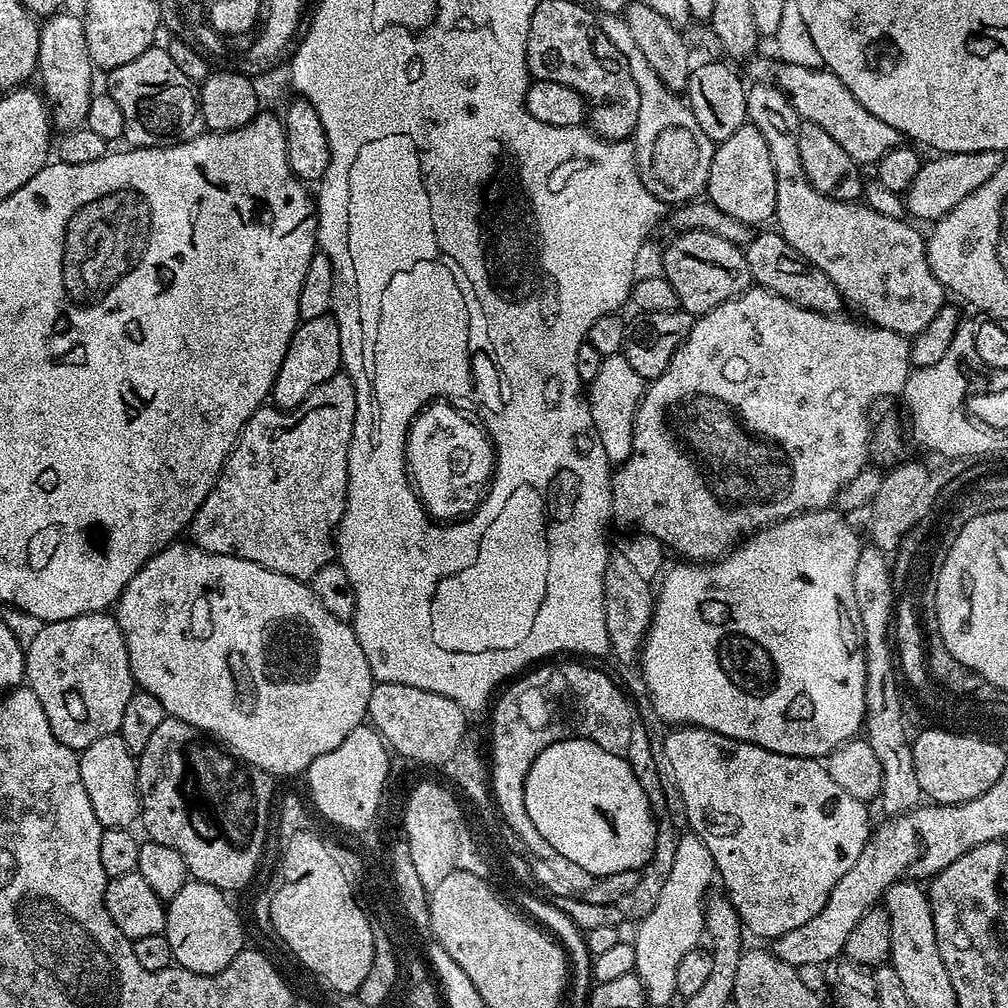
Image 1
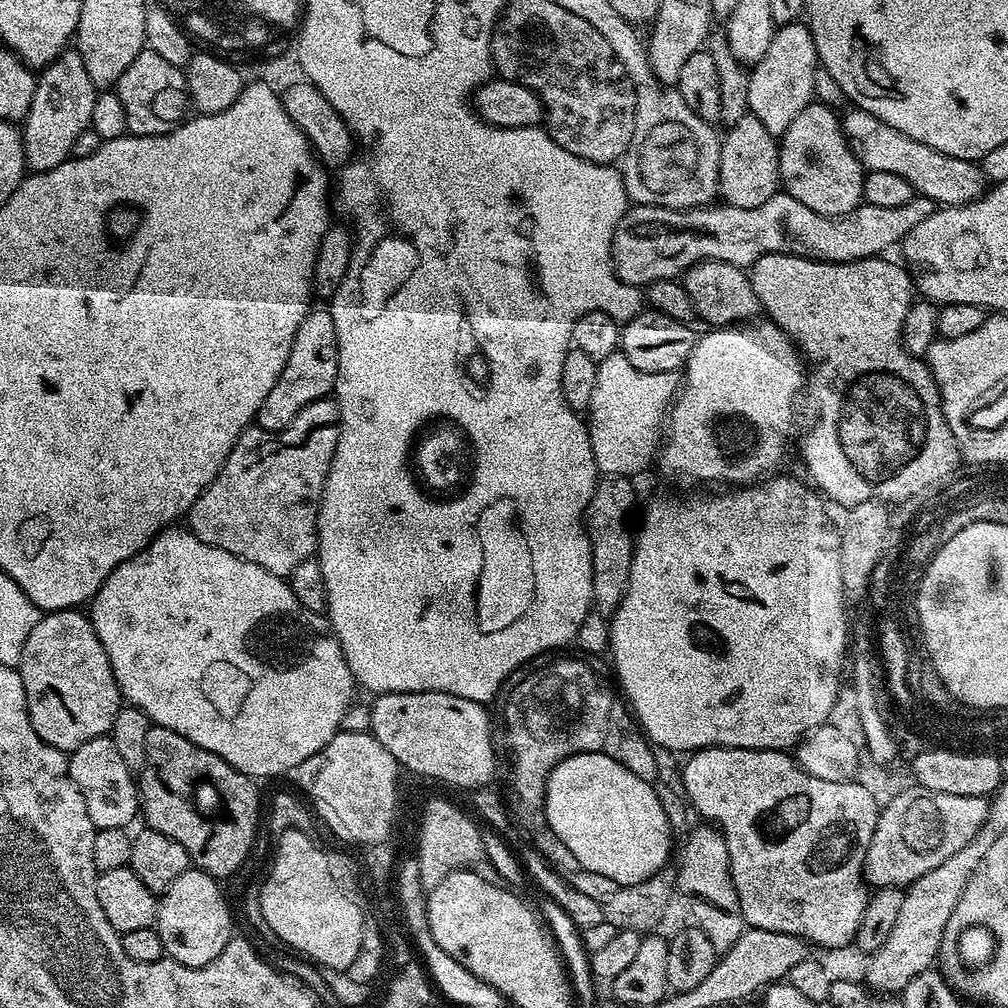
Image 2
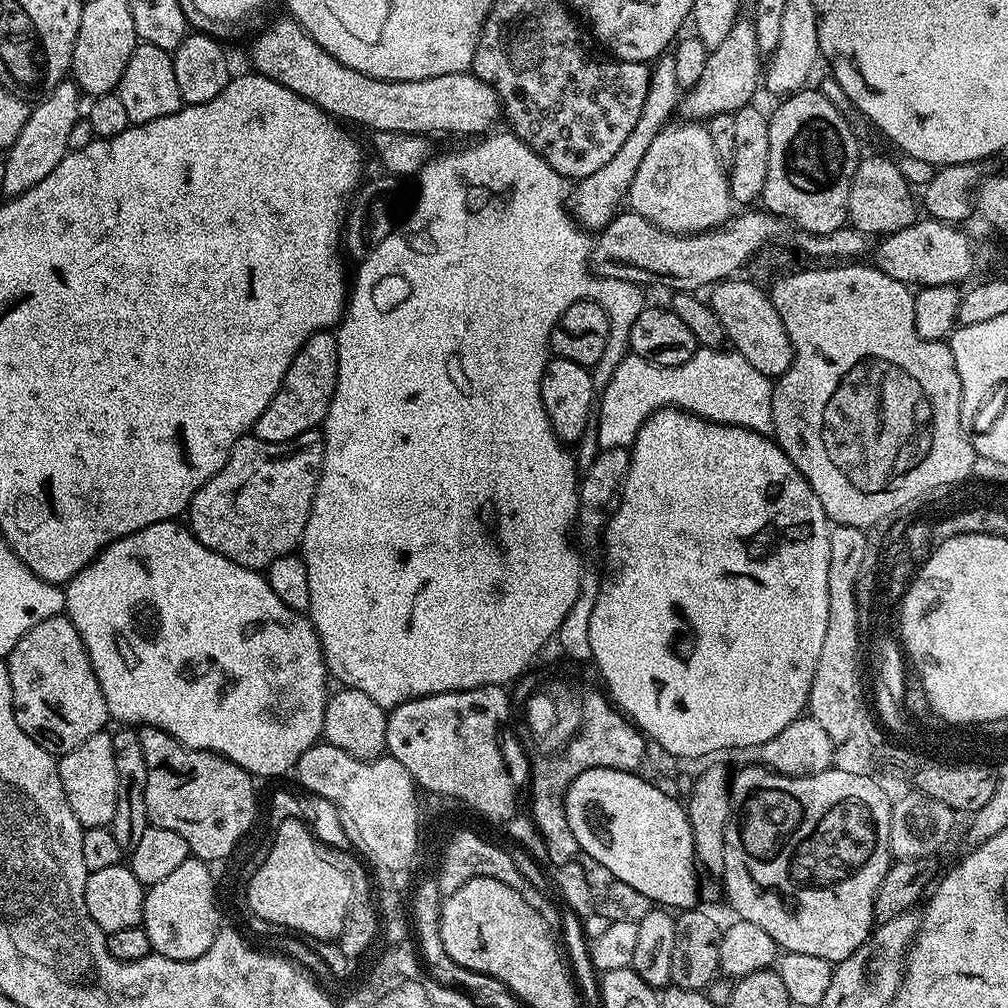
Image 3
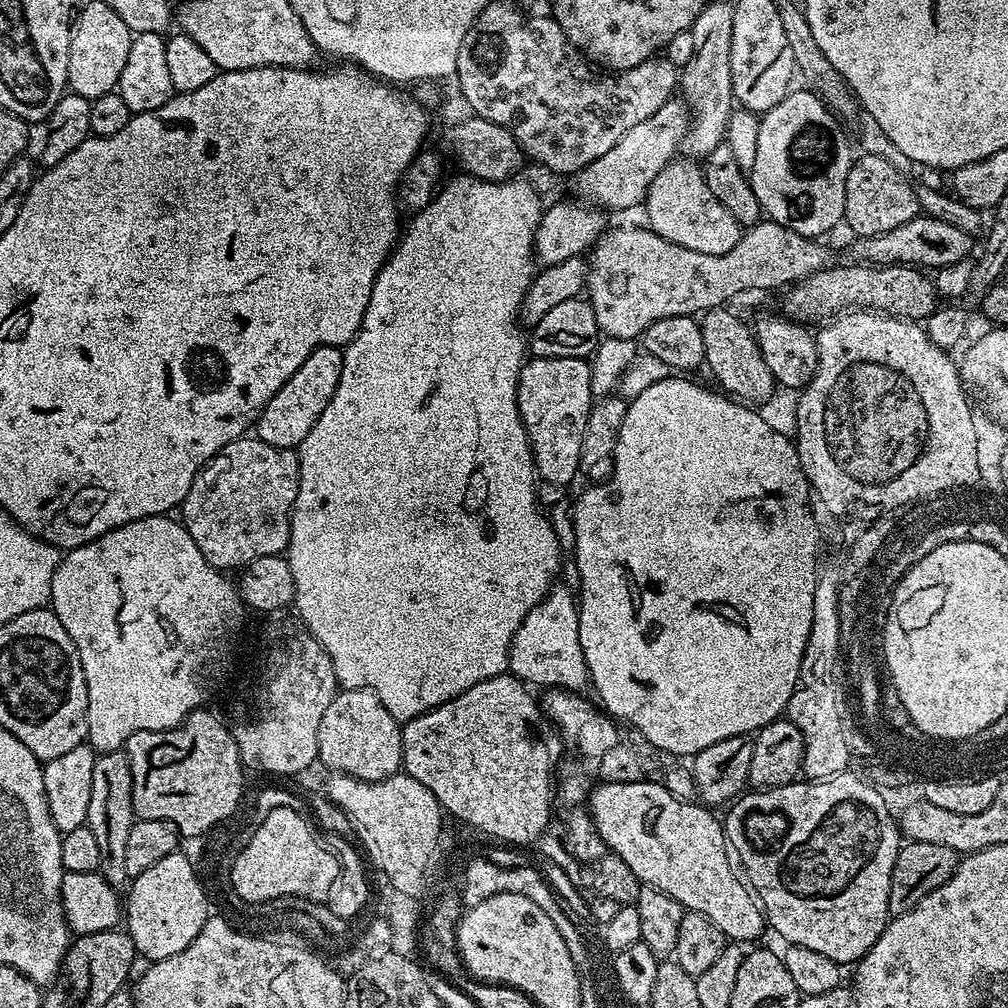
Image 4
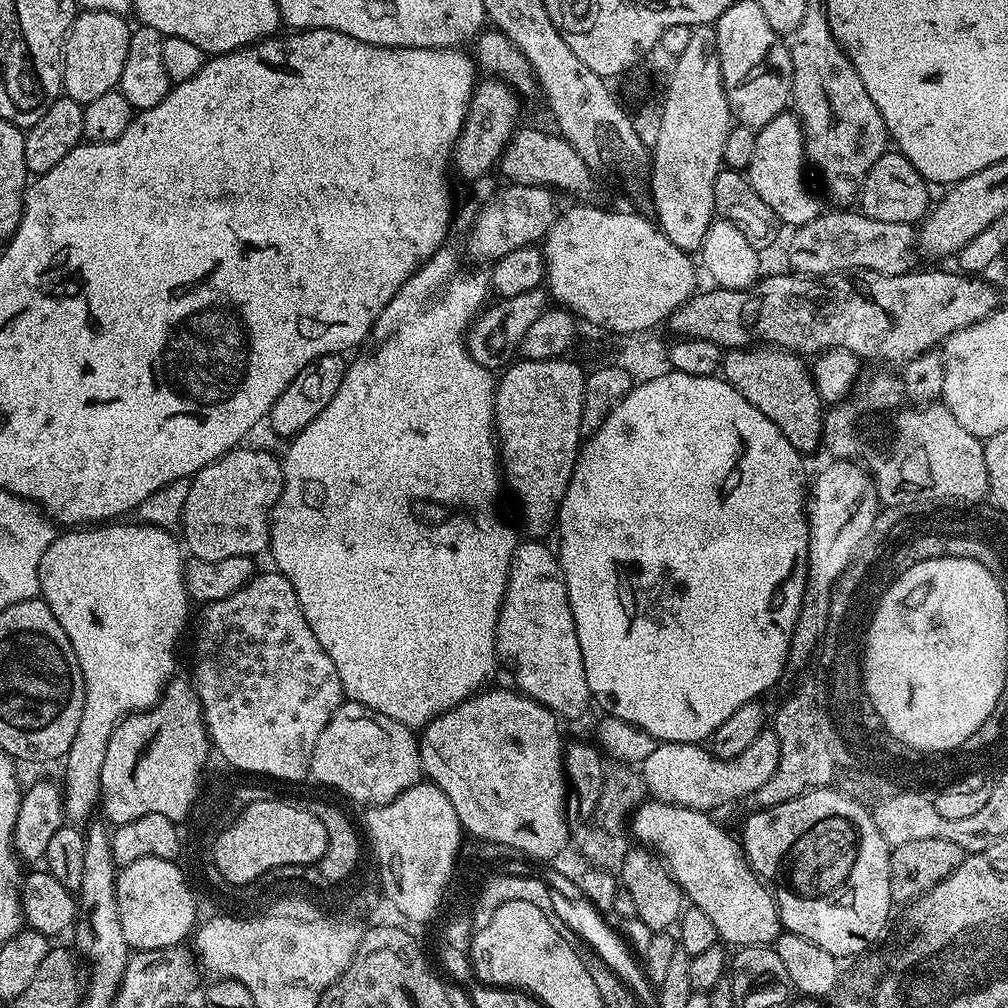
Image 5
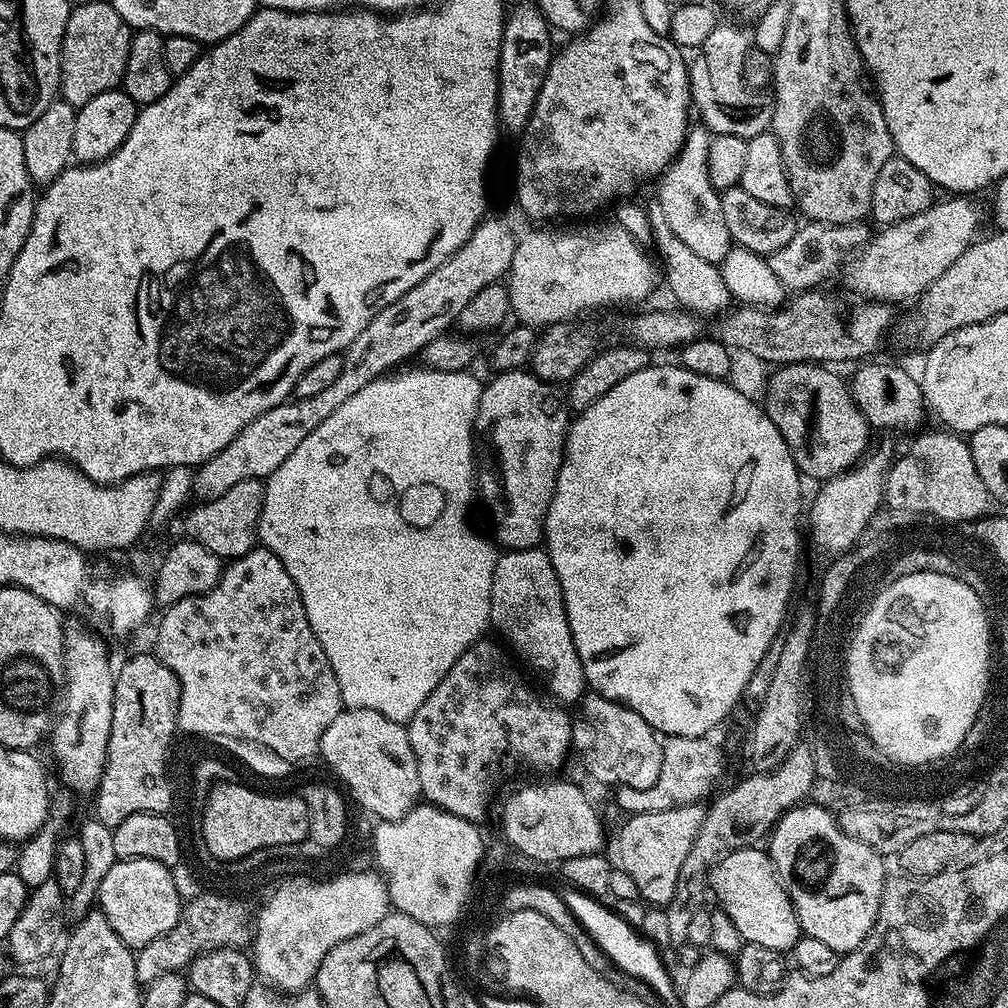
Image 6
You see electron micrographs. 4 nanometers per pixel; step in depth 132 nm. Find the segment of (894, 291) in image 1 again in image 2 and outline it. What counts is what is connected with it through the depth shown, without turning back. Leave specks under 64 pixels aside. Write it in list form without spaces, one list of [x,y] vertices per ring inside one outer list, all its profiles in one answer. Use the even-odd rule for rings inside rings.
[[[804,22],[779,25],[766,54],[762,54],[758,63],[751,65],[748,73],[748,111],[751,116],[758,118],[758,122],[762,122],[762,126],[766,126],[766,130],[770,130],[772,136],[777,138],[783,136],[790,122],[794,122],[794,118],[798,118],[798,114],[802,114],[802,110],[813,103],[814,72],[817,65],[814,38],[810,34],[807,23]]]

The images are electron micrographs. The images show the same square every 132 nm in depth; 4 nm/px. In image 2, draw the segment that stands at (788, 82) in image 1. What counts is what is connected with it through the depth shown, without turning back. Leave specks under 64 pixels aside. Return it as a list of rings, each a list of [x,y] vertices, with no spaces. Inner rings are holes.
[[[855,106],[848,109],[849,112],[844,112],[842,116],[844,137],[861,168],[868,172],[898,174],[898,178],[906,178],[915,195],[932,199],[936,206],[957,208],[963,204],[971,204],[985,191],[986,177],[983,167],[978,166],[977,161],[942,154],[922,142],[914,142],[914,138],[902,134],[902,130],[886,126],[882,118],[866,110]]]

